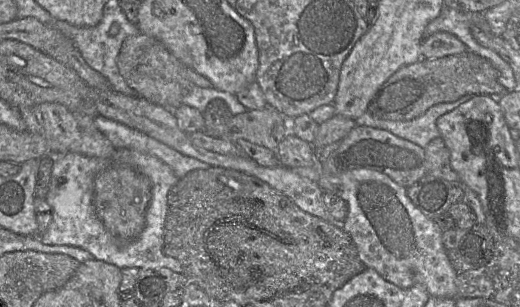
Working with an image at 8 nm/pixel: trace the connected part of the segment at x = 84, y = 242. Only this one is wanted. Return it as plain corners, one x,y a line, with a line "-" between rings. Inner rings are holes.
116,149
109,159
89,157
69,152
54,157
46,201
52,209
52,222
41,234
40,241
46,245
69,245
88,251
95,259
110,263
119,269
169,268
183,273
181,263
163,252
164,226
168,212
169,190
179,180
171,167
157,157
131,149
-
114,164
128,164
144,174
151,182
151,200
146,212
146,223
135,240
121,240
113,236
98,218
93,205
95,177

